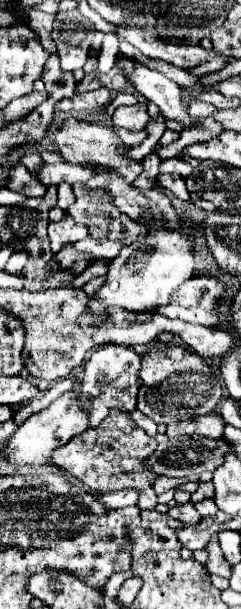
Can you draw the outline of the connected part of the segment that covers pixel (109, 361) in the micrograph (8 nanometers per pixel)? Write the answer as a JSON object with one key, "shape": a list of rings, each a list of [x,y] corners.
{"shape":[[[103,344],[103,348],[99,348],[85,364],[85,372],[83,378],[77,382],[77,396],[79,402],[83,402],[83,406],[87,406],[87,414],[89,417],[90,428],[99,425],[103,418],[107,418],[107,414],[113,408],[119,410],[127,410],[133,412],[137,406],[137,390],[139,390],[139,378],[137,378],[137,370],[141,364],[141,356],[135,352],[133,346],[119,346],[119,344]]]}

